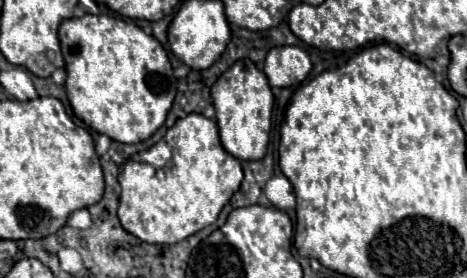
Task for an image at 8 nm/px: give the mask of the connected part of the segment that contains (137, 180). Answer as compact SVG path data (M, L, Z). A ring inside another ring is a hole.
M188 114L172 128L168 128L166 138L126 160L118 182L122 186L118 204L118 218L122 222L122 228L148 244L176 244L216 222L224 204L240 188L242 166L232 154L224 152L218 128L212 120L202 114Z

